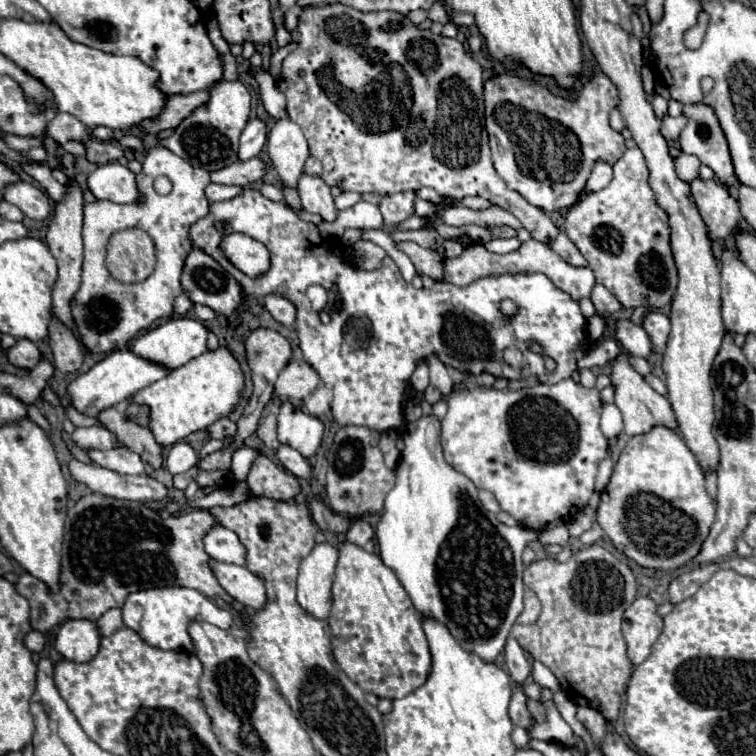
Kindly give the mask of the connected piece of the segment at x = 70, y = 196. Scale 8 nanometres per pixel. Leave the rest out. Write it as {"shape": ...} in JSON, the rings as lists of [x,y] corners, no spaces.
{"shape":[[[71,182],[67,186],[67,198],[61,204],[55,204],[55,214],[49,220],[47,230],[47,246],[51,254],[57,260],[59,266],[59,278],[53,286],[53,314],[75,334],[75,338],[81,342],[81,336],[77,336],[77,324],[73,324],[71,316],[71,300],[77,294],[77,288],[81,286],[81,264],[83,264],[83,240],[81,240],[81,224],[83,224],[83,192],[77,182]]]}

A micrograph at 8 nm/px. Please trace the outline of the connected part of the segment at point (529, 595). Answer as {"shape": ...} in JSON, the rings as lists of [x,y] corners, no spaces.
{"shape":[[[525,590],[525,610],[517,618],[517,624],[535,624],[539,614],[541,614],[541,602],[539,602],[539,598],[535,596],[535,592]]]}

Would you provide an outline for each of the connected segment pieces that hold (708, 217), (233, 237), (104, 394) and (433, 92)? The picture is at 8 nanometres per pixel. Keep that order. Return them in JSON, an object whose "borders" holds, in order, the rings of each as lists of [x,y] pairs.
{"borders":[[[[695,178],[691,182],[691,192],[695,196],[701,218],[707,224],[711,240],[731,236],[741,222],[741,212],[737,200],[729,194],[729,190],[717,180]]],[[[229,234],[221,248],[225,256],[245,274],[259,276],[269,269],[269,251],[260,242],[249,240],[245,234]]],[[[115,350],[113,354],[109,354],[107,358],[97,362],[89,372],[79,374],[75,380],[71,380],[67,386],[67,394],[69,394],[71,406],[77,412],[81,412],[85,416],[97,416],[97,412],[125,402],[129,396],[133,396],[141,388],[149,386],[151,382],[163,378],[165,374],[169,374],[167,368],[153,364],[149,360],[143,360],[137,354],[133,354],[131,350]]],[[[343,4],[303,8],[299,26],[291,36],[299,48],[283,60],[277,86],[287,96],[289,118],[301,126],[311,156],[319,158],[325,168],[325,184],[383,196],[407,190],[417,192],[421,186],[431,186],[441,196],[481,196],[517,216],[537,242],[549,244],[567,264],[587,268],[587,260],[577,252],[577,246],[551,218],[541,208],[531,206],[521,194],[509,190],[497,176],[483,118],[483,70],[459,40],[417,30],[399,12],[359,12]]]]}

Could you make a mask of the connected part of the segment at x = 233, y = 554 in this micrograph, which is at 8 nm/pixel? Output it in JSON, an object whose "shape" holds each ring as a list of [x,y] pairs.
{"shape":[[[215,526],[211,532],[203,538],[205,552],[217,560],[227,564],[239,564],[245,566],[245,546],[241,540],[237,540],[235,532],[229,532],[225,526]]]}

